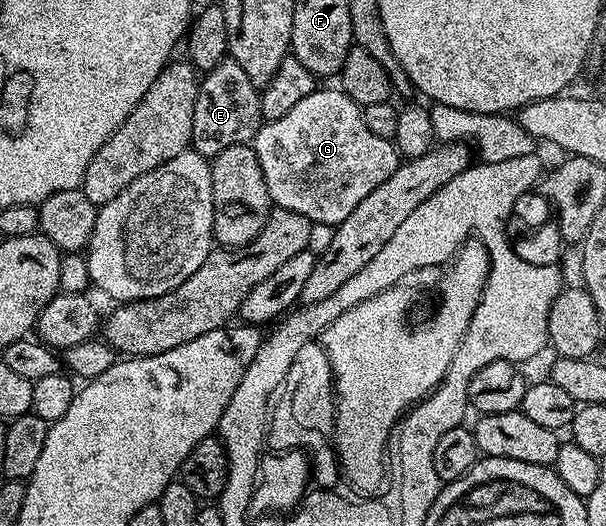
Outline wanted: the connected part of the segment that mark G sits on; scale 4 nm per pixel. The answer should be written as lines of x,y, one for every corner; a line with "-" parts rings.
315,88
311,92
311,96
303,96
303,100
299,100
299,104
295,104
295,108
291,108
291,112
279,116
279,120
265,122
258,128
257,135
253,137
251,145
255,156
259,156
259,168
263,168
263,180
267,180
267,192
274,207
299,212
299,216
303,216
308,222
318,222
319,224
327,224
330,228
336,228
343,220
347,220
347,216
351,216
351,212
355,212
355,208
370,192
375,192
375,188
379,184
383,184
383,180
387,180
387,176
391,176
391,172
395,172
395,168
399,164
396,145
390,139
375,136
375,132
370,132
361,111
362,107
354,103
340,88
334,88
334,90

